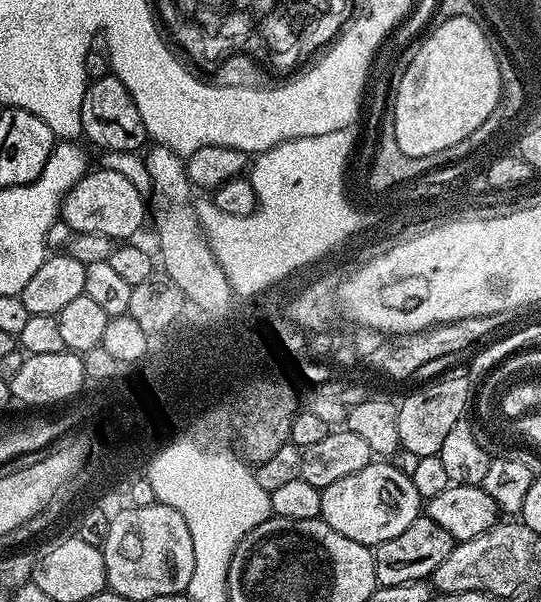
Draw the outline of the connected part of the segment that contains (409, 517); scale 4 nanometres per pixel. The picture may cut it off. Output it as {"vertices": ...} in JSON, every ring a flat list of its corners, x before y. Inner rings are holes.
{"vertices":[[374,459,369,465,362,467,362,471,354,471,354,475,345,475,343,479,330,483,330,487,321,489,320,494,320,520,334,527,338,535,346,535,346,539,354,539,354,543,369,547,386,543,386,539,394,539,394,535,402,535,402,531,406,531,406,527,410,527,410,523,414,523,414,519,422,513,422,498,418,491,414,491,411,476,398,471,388,459]]}

